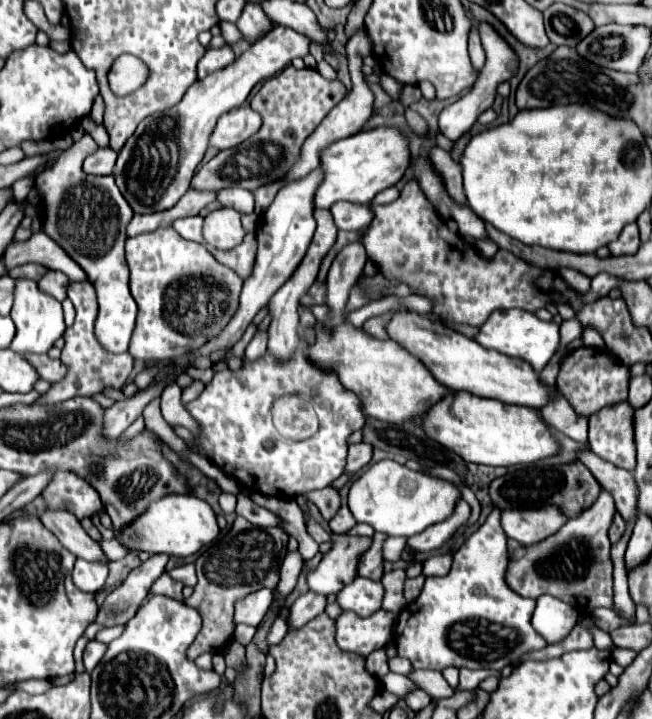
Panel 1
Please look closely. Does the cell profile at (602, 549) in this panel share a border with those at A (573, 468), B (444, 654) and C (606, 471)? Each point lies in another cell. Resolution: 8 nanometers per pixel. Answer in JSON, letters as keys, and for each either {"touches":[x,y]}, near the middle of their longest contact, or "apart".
{"A":{"touches":[588,508]},"B":{"touches":[505,579]},"C":{"touches":[612,498]}}

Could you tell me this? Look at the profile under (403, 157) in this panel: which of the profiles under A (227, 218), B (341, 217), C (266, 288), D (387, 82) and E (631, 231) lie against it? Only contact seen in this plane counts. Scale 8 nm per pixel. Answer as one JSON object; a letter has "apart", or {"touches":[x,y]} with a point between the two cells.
{"A":"apart","B":{"touches":[349,201]},"C":{"touches":[318,186]},"D":"apart","E":"apart"}

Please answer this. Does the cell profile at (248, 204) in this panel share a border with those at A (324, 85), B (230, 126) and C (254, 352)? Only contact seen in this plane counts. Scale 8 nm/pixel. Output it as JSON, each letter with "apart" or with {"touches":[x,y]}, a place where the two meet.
{"A":{"touches":[238,187]},"B":"apart","C":"apart"}

